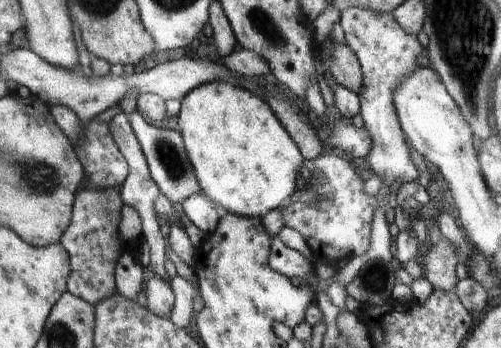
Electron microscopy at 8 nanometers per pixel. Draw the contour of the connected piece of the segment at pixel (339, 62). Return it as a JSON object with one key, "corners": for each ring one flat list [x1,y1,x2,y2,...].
{"corners":[[347,44,335,46,330,51,329,71,339,86,359,95,363,85,362,69]]}

